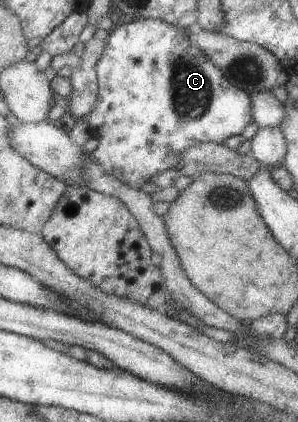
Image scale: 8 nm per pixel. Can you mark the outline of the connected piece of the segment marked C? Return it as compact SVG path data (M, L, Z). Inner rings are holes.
M137 18L131 23L124 24L117 29L113 28L105 41L105 48L96 62L97 80L99 83L99 94L94 109L88 114L90 131L99 139L98 147L90 152L90 157L102 166L106 173L113 175L122 183L136 188L137 190L148 183L152 177L166 172L167 169L174 169L181 160L182 154L199 143L216 142L224 144L228 137L241 134L244 127L253 122L251 110L251 92L232 85L224 76L223 71L203 52L200 48L189 42L188 28L180 28L177 25L166 23L154 18Z

